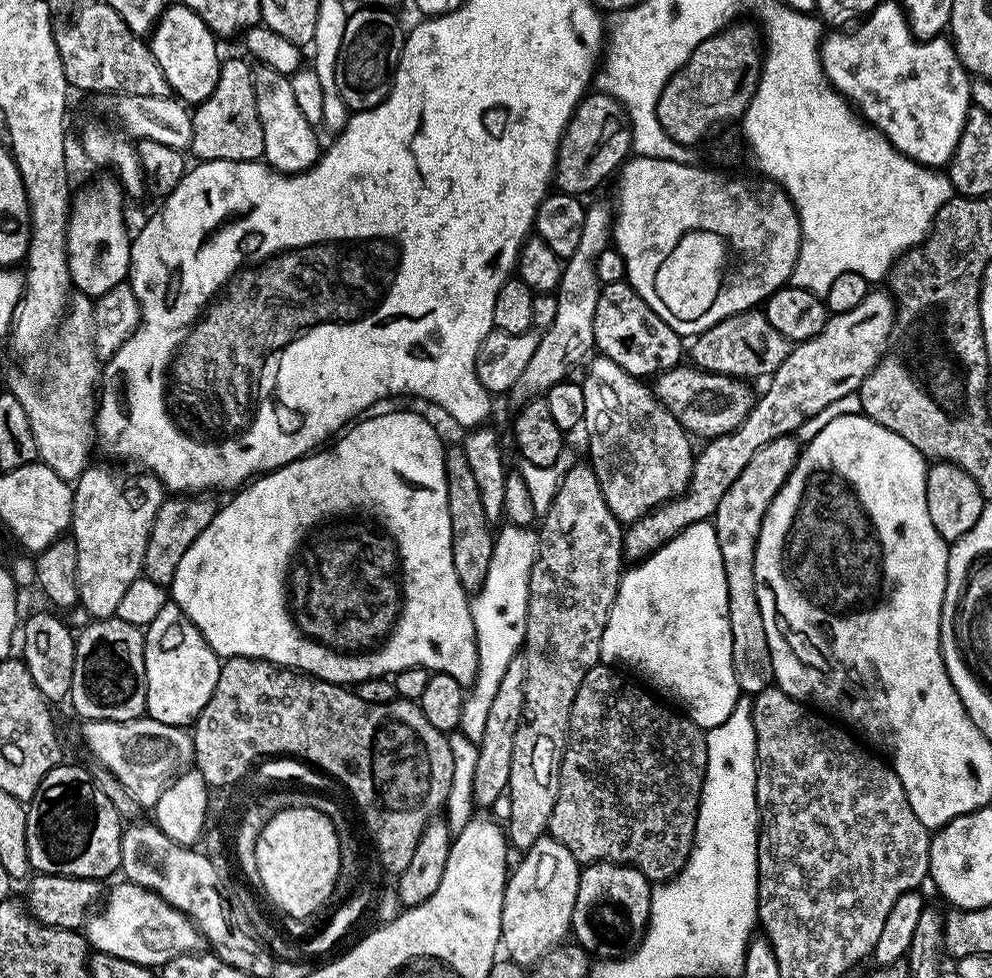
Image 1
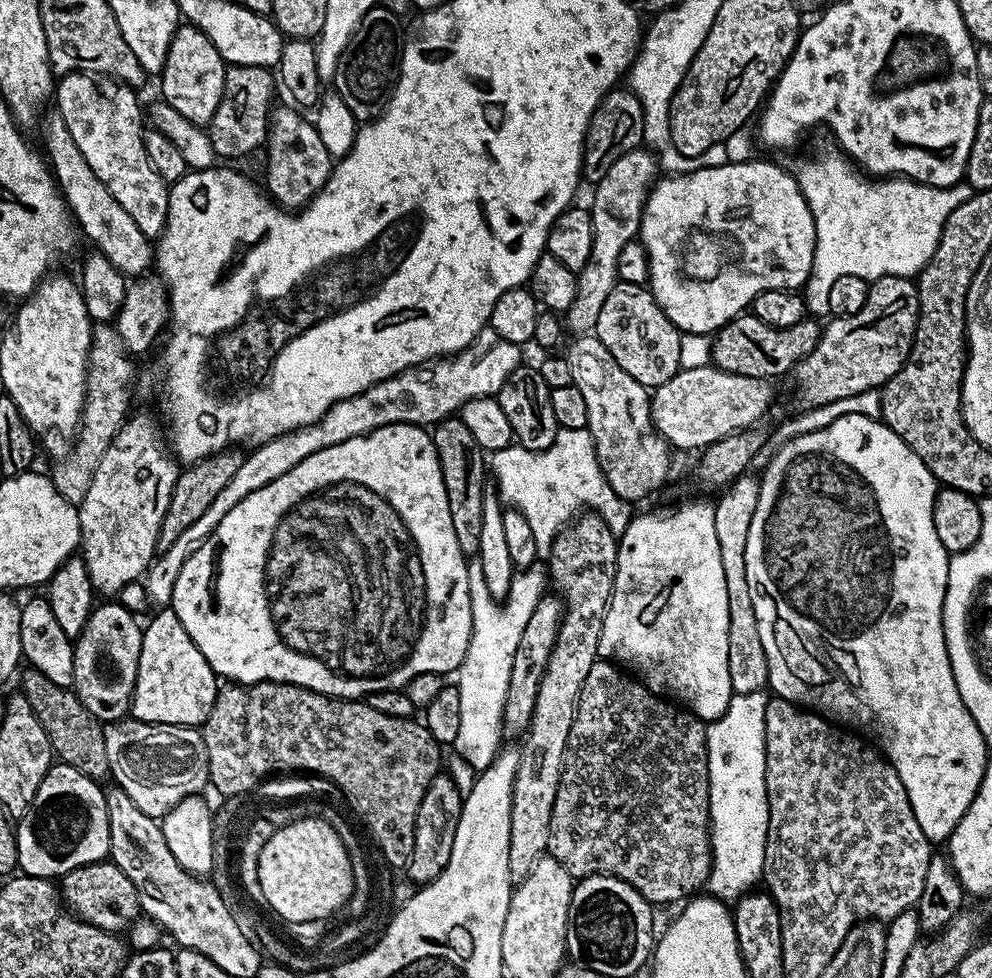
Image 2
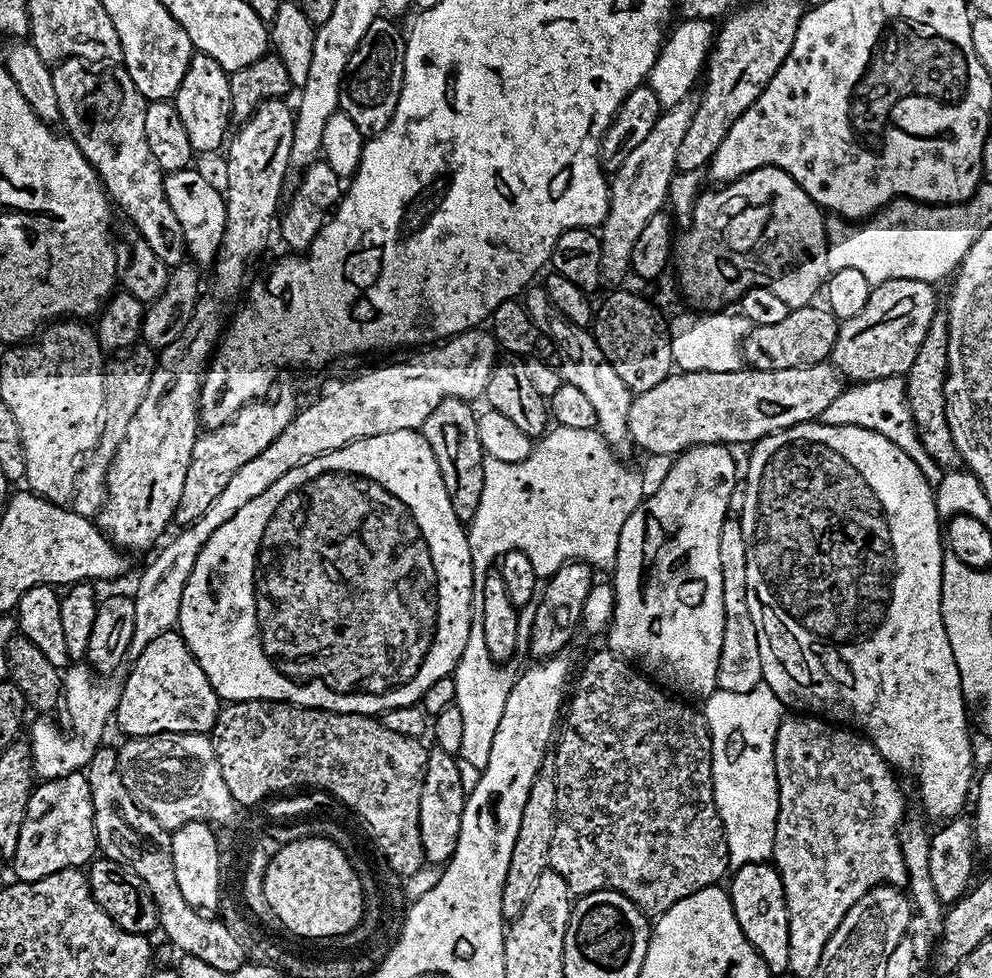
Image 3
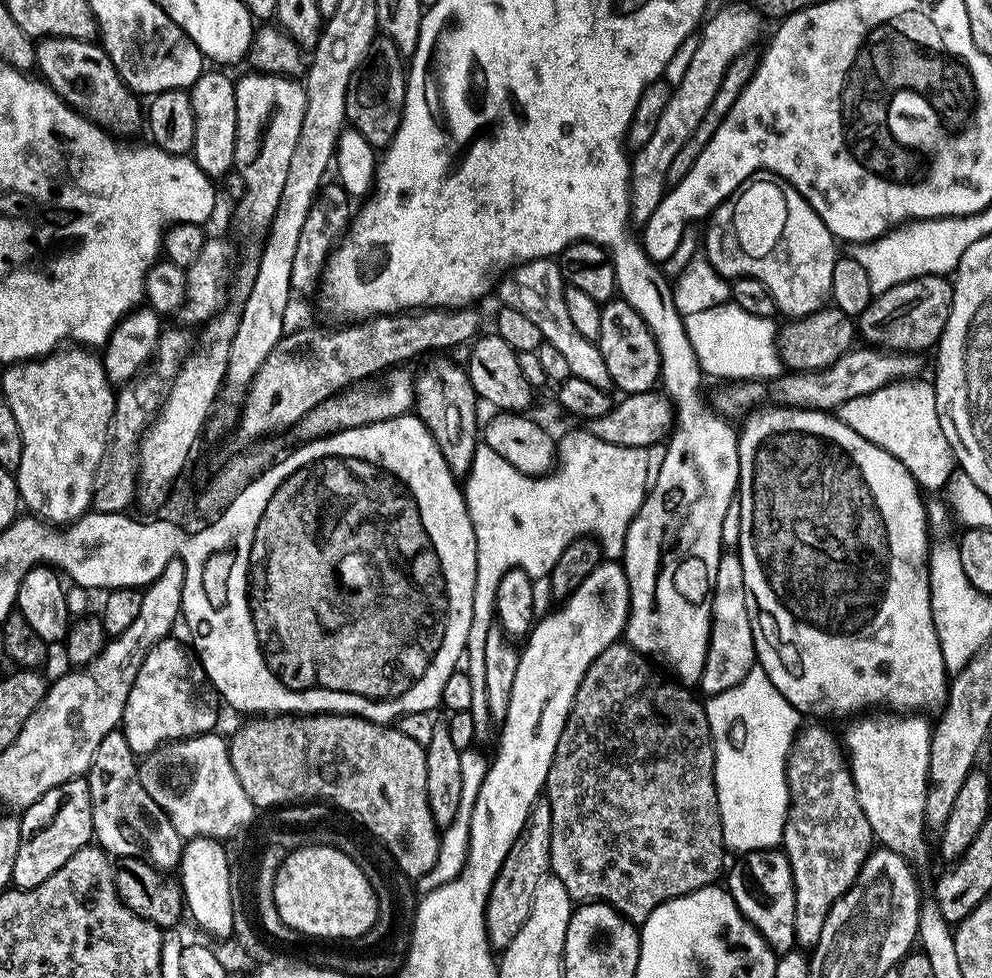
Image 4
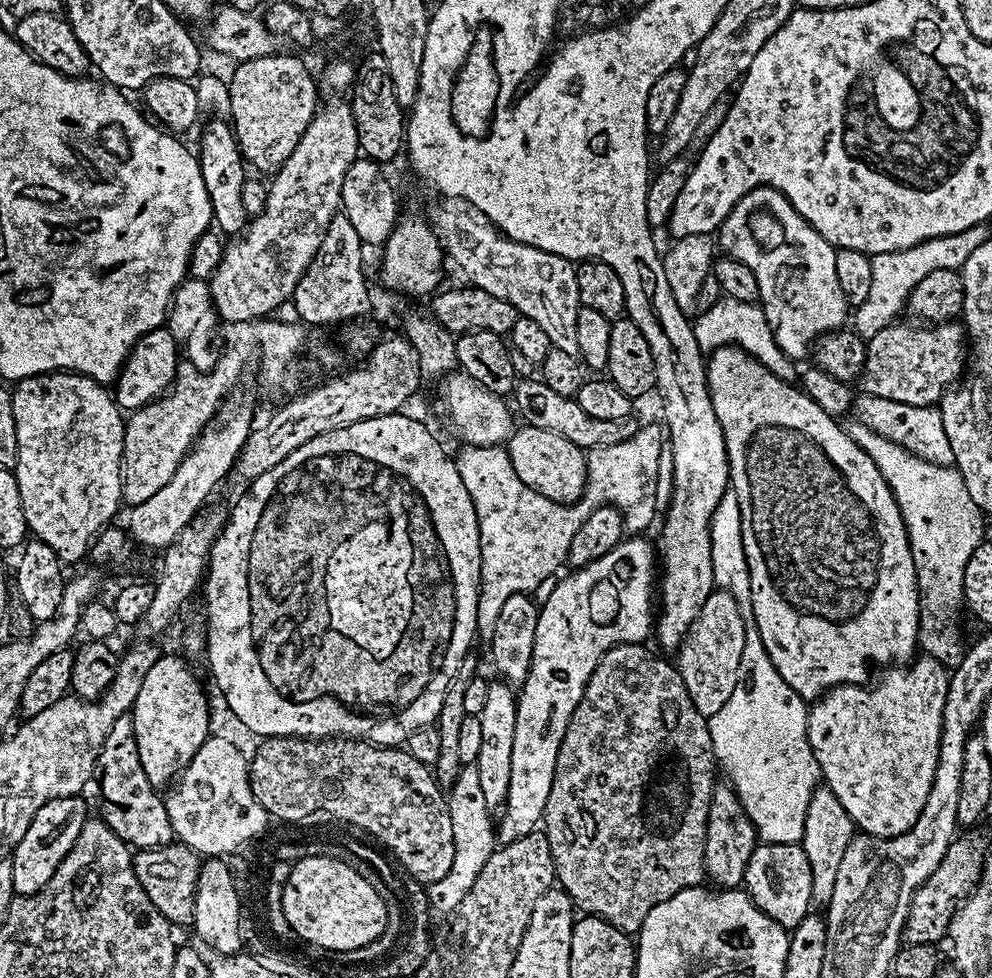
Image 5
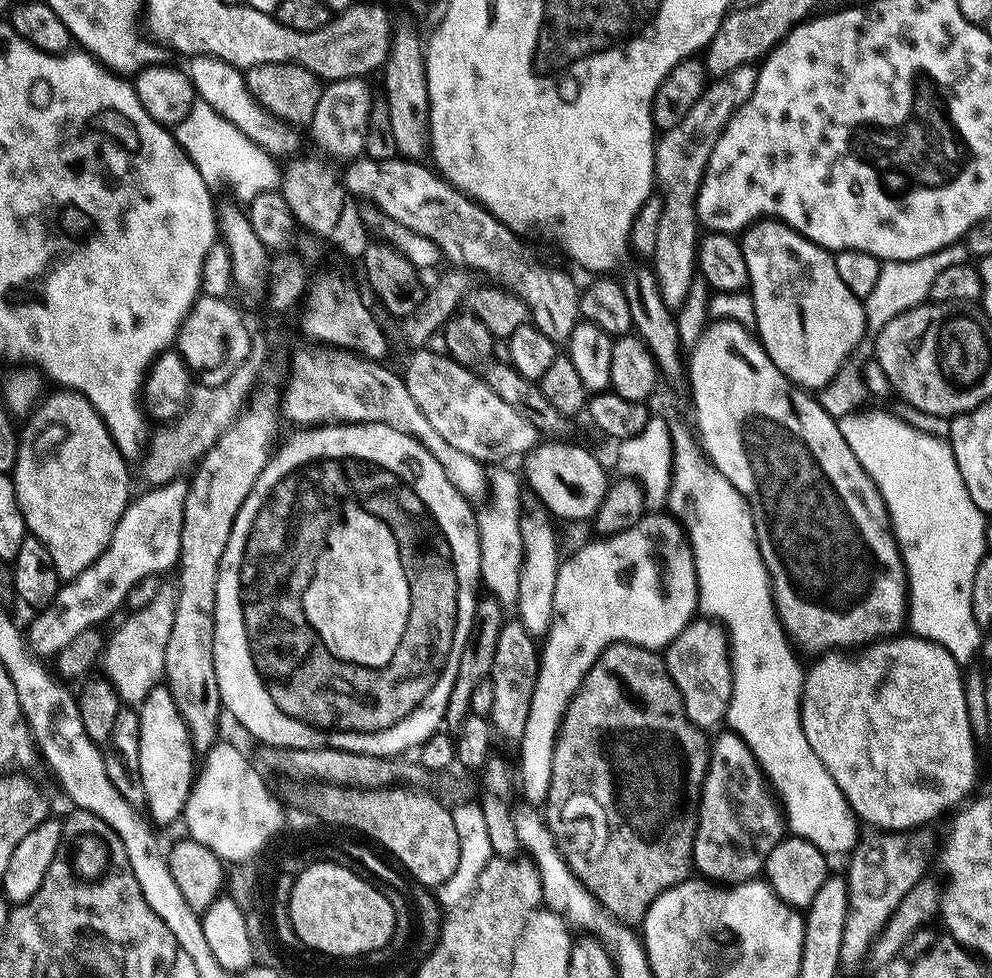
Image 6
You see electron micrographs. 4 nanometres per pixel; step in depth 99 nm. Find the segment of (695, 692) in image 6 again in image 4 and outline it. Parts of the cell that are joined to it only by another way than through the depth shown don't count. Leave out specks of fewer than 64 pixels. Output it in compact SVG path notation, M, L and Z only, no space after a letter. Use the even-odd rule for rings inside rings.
M728 550L718 562L718 575L714 578L712 591L712 629L706 654L706 666L698 685L705 697L717 696L738 686L750 670L757 667L754 634L750 626L750 614L746 610L746 590L742 562L735 551Z

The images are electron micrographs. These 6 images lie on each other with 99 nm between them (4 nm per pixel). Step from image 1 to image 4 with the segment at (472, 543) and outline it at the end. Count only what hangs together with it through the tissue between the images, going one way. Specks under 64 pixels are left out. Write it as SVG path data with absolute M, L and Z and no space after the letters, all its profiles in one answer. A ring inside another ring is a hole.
M444 358L429 359L429 364L421 370L420 377L415 377L414 412L420 417L426 430L430 430L438 450L442 450L442 458L446 458L446 466L450 466L452 475L464 478L474 462L476 446L482 440L482 424L476 421L478 397L467 371L461 365L459 368L452 360L440 359Z

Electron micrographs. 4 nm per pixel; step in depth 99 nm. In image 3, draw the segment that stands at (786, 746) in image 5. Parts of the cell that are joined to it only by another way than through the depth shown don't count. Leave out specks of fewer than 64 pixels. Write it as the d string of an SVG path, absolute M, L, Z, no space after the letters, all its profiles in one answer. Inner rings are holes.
M761 684L746 694L715 691L703 701L702 711L708 721L708 733L712 736L712 785L718 814L724 823L724 833L728 843L728 863L733 869L744 864L762 864L772 859L774 830L778 818L778 782L774 766L774 738L778 726L785 715L785 705L770 690Z

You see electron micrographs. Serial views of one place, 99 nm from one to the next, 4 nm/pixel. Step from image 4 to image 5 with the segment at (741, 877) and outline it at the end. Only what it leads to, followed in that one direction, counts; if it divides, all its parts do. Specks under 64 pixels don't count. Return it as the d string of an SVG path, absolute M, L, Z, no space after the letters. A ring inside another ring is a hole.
M757 843L755 850L750 854L750 860L746 862L742 888L743 891L748 893L748 897L752 899L754 906L758 906L758 910L762 910L774 922L778 922L789 930L797 928L802 922L802 918L810 915L810 909L813 907L810 862L800 844Z

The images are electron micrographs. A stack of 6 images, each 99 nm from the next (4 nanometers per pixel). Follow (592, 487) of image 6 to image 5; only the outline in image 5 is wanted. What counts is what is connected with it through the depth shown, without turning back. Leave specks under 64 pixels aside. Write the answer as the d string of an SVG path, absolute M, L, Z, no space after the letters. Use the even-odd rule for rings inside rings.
M520 426L508 437L506 451L514 474L518 474L518 478L522 478L522 482L530 486L530 490L561 502L579 500L584 492L584 484L588 481L585 449L574 446L574 442L562 438L562 434L554 434L554 430Z

